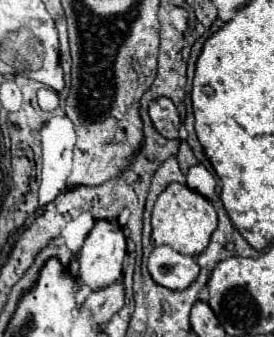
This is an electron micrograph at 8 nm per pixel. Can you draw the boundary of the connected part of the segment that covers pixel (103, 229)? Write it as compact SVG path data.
M95 222L79 256L77 280L91 290L101 290L121 278L125 234L117 222Z

